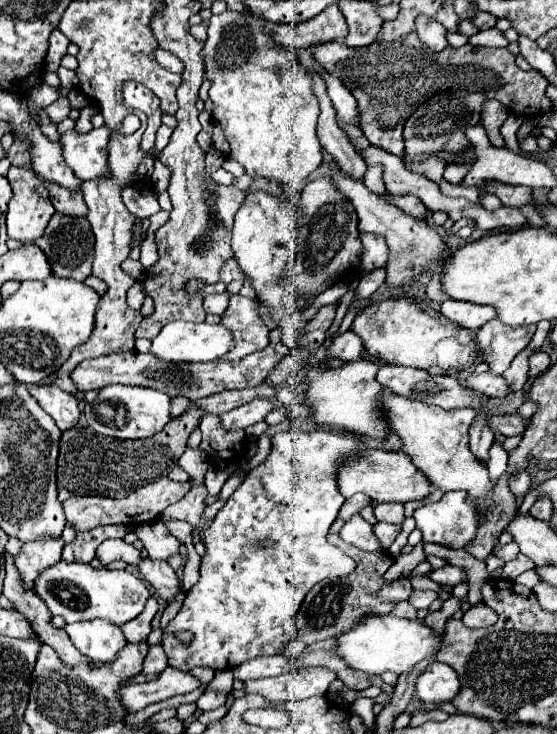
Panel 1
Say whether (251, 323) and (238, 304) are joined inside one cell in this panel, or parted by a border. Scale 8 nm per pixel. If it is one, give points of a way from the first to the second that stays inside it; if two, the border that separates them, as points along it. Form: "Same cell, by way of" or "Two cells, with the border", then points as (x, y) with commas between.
Same cell, by way of (244, 314)

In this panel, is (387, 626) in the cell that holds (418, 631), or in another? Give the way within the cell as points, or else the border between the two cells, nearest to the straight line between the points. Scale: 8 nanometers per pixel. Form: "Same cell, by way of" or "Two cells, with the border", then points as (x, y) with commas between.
Same cell, by way of (402, 630)

